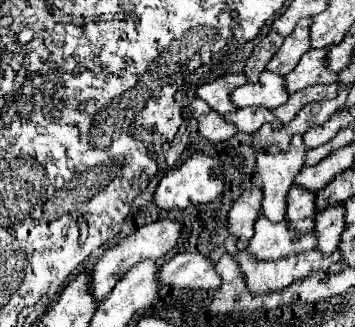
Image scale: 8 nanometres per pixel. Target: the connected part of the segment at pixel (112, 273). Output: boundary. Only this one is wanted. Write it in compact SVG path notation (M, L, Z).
M166 218L166 220L158 220L158 222L152 222L152 224L146 224L146 226L138 228L132 236L124 238L120 244L106 250L104 256L90 270L90 294L94 296L94 300L102 302L104 298L108 298L108 294L112 292L116 282L130 268L134 268L140 260L160 260L160 258L164 258L176 246L178 236L180 236L180 224Z

